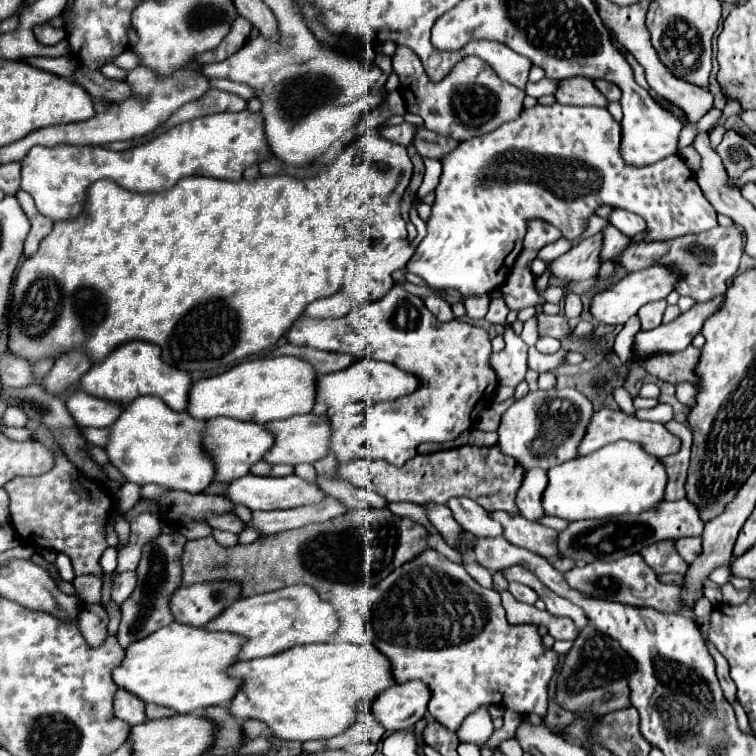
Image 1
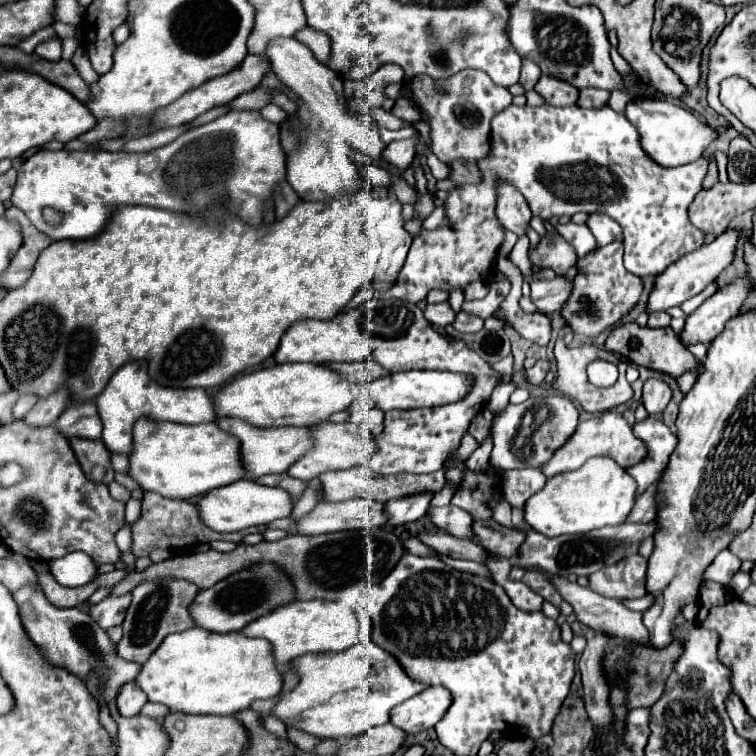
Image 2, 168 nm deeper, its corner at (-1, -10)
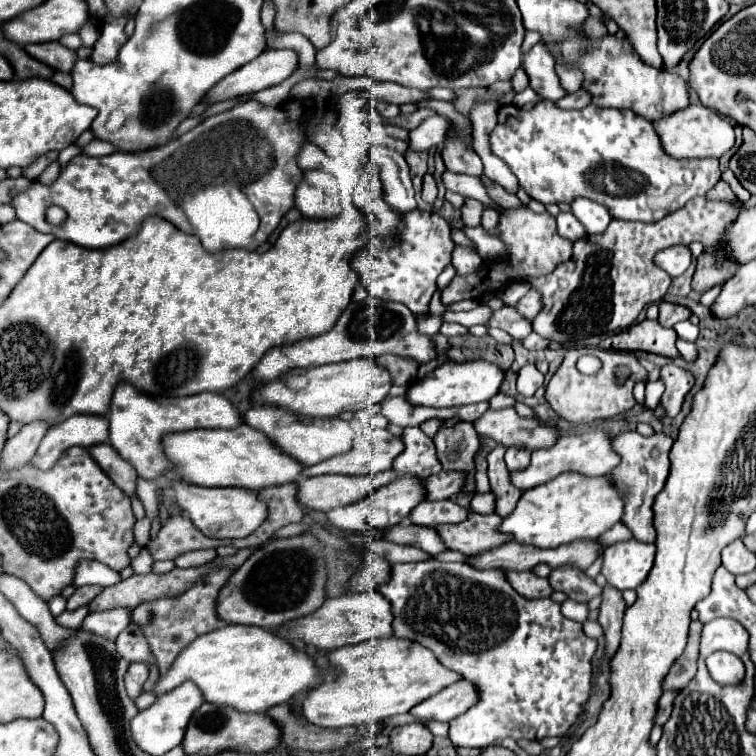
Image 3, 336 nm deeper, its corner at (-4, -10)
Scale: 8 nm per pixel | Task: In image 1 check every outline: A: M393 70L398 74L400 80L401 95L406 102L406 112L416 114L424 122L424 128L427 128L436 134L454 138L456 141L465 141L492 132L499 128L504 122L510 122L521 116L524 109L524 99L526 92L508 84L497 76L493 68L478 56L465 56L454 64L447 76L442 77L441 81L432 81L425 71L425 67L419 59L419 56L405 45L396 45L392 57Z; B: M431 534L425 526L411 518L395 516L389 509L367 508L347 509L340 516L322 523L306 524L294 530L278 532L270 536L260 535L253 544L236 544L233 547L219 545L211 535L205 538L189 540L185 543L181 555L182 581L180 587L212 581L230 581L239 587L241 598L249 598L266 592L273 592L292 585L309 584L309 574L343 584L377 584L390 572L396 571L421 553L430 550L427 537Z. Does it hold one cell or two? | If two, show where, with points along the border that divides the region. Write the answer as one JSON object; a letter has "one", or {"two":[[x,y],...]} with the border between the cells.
{"A":"one","B":"one"}

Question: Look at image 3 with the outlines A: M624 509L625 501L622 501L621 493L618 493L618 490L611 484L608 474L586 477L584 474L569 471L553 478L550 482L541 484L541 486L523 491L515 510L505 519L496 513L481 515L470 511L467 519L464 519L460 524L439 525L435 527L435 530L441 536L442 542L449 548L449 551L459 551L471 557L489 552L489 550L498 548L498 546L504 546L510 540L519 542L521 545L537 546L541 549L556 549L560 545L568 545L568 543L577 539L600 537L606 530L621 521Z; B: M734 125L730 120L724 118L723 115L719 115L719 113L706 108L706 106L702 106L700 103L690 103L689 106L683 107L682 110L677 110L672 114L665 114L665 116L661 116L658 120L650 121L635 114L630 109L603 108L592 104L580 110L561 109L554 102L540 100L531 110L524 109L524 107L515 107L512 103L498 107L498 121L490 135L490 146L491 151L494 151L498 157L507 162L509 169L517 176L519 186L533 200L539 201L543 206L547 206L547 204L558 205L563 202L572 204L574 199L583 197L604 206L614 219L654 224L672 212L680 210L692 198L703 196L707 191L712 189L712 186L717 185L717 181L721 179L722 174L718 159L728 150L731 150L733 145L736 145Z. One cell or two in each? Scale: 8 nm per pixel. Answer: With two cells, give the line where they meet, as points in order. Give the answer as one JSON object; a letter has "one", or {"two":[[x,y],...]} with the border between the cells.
{"A":{"two":[[504,519],[498,528],[511,539]]},"B":{"two":[[652,121],[651,124],[661,148],[672,157],[676,159],[695,157],[718,158]]}}

